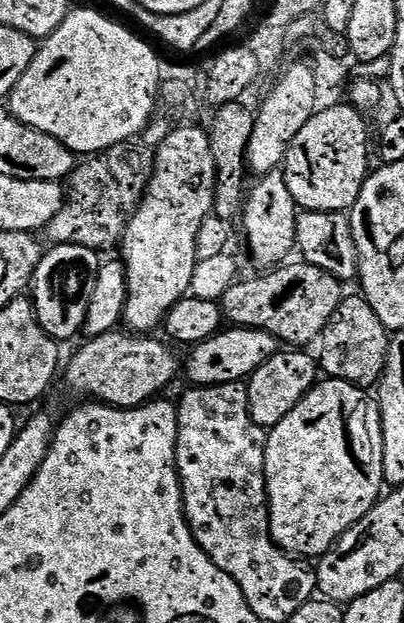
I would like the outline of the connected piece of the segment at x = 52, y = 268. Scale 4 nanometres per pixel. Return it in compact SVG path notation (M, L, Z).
M53 244L46 251L33 275L31 299L37 321L51 339L64 342L84 329L87 302L91 298L91 290L102 263L98 253L78 244Z

